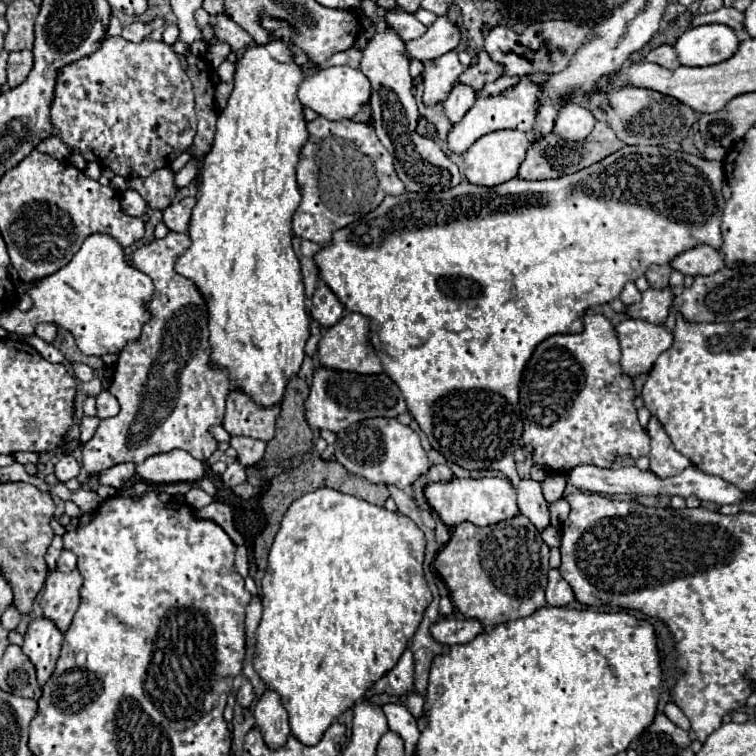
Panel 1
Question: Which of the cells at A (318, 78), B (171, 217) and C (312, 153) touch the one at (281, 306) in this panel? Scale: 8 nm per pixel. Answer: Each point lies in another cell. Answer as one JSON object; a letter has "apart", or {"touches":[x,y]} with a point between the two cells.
{"A":{"touches":[297,95]},"B":{"touches":[191,213]},"C":{"touches":[296,179]}}

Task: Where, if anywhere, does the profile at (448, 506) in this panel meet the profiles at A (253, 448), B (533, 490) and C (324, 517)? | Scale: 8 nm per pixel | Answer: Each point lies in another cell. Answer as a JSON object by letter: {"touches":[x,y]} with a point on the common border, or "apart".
{"A":"apart","B":{"touches":[516,502]},"C":"apart"}

